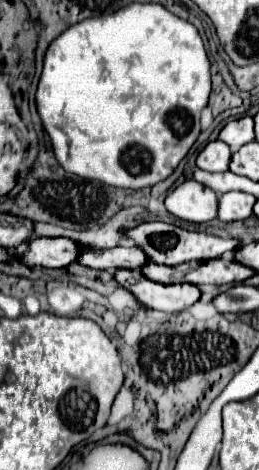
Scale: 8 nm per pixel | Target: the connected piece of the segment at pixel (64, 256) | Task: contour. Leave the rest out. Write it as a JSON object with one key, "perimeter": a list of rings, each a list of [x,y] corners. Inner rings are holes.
{"perimeter":[[[37,237],[27,241],[27,251],[17,259],[27,267],[67,267],[77,259],[79,245],[71,239]]]}

